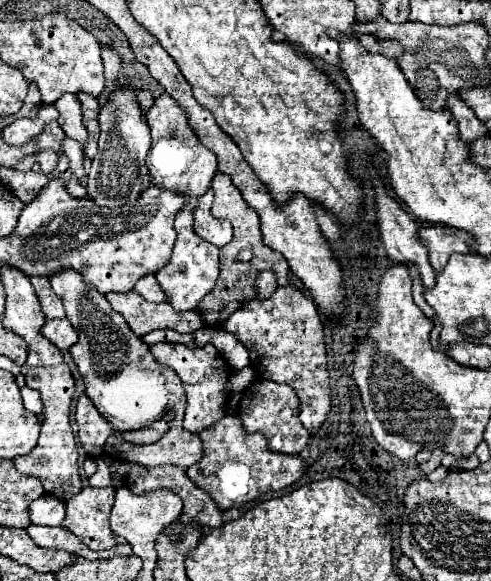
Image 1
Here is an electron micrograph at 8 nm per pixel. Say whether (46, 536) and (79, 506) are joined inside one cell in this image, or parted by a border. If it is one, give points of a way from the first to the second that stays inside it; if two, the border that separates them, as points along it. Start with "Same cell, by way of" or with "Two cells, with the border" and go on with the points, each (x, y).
Two cells, with the border (61, 526), (72, 531), (82, 543), (85, 543), (90, 549), (97, 552), (113, 549), (116, 545), (119, 545), (120, 541)

